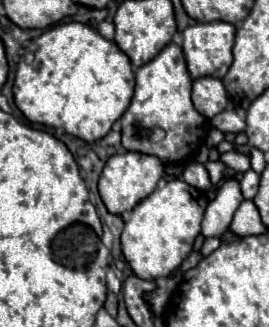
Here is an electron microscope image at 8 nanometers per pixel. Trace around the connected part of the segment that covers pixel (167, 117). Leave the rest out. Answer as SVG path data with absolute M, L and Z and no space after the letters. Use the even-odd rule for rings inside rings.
M170 43L166 45L150 63L142 65L136 71L136 89L130 107L122 115L122 147L126 151L136 151L136 153L146 153L146 155L156 155L160 157L162 163L176 163L184 165L192 155L200 151L204 137L208 133L208 119L202 117L198 111L194 111L192 99L192 79L186 69L184 53L178 45ZM196 125L196 139L190 137L190 129ZM154 127L164 129L166 139L162 143L150 141L150 133ZM184 129L184 135L178 135L178 131ZM182 149L192 149L192 151L182 151Z

